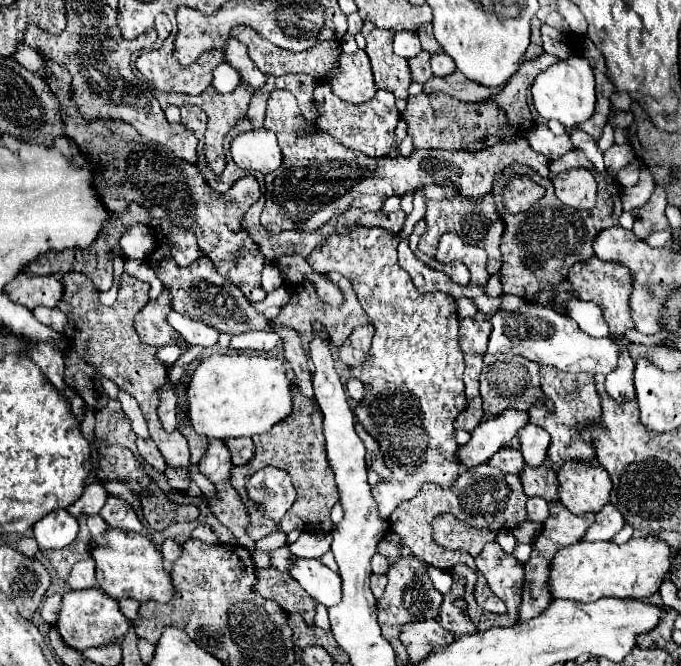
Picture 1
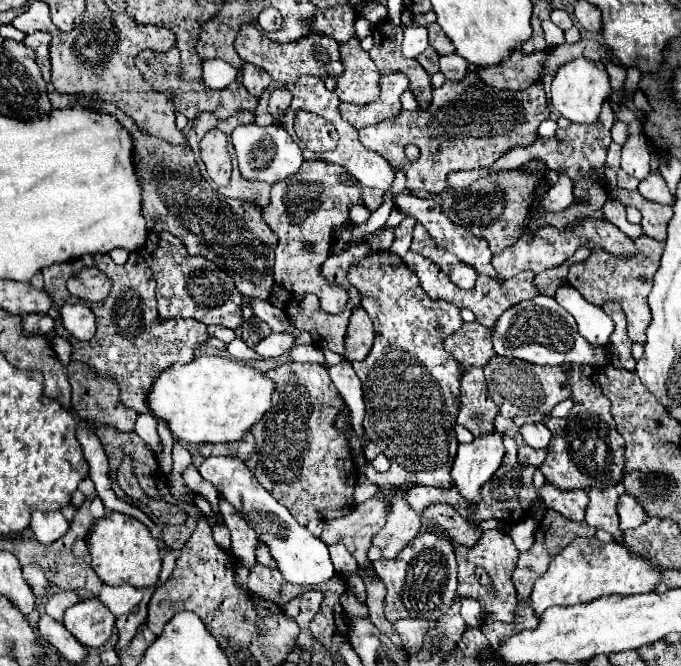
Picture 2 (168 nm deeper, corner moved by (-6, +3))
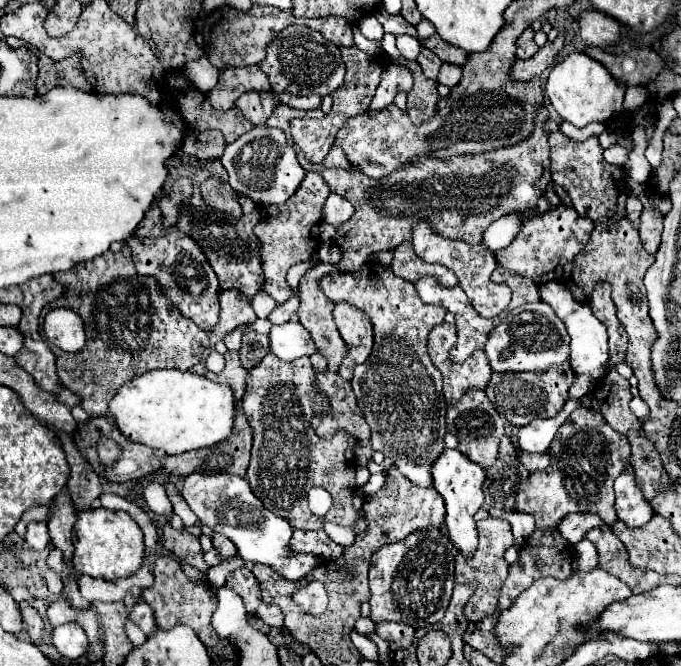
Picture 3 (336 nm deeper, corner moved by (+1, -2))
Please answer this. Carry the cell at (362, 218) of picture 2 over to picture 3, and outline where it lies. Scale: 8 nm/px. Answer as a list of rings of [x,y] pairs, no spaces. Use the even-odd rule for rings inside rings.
[[[331,193],[323,205],[323,221],[333,225],[333,227],[339,227],[341,223],[349,221],[351,215],[353,215],[353,207],[347,199],[343,199],[341,195],[335,195]]]

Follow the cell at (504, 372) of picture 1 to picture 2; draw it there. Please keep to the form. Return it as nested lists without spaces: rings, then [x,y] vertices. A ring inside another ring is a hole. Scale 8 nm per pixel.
[[[494,356],[486,368],[486,382],[488,382],[488,392],[498,406],[498,414],[504,418],[514,418],[514,416],[526,416],[526,414],[550,414],[554,406],[566,398],[570,398],[568,392],[568,374],[560,366],[538,366],[530,364],[524,360],[508,358],[508,356]]]

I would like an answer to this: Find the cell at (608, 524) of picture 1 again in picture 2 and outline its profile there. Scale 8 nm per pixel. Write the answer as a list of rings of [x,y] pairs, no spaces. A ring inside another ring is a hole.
[[[622,494],[618,498],[616,510],[618,510],[618,516],[620,516],[620,532],[624,532],[626,528],[638,528],[644,520],[648,520],[642,506],[628,494]]]

